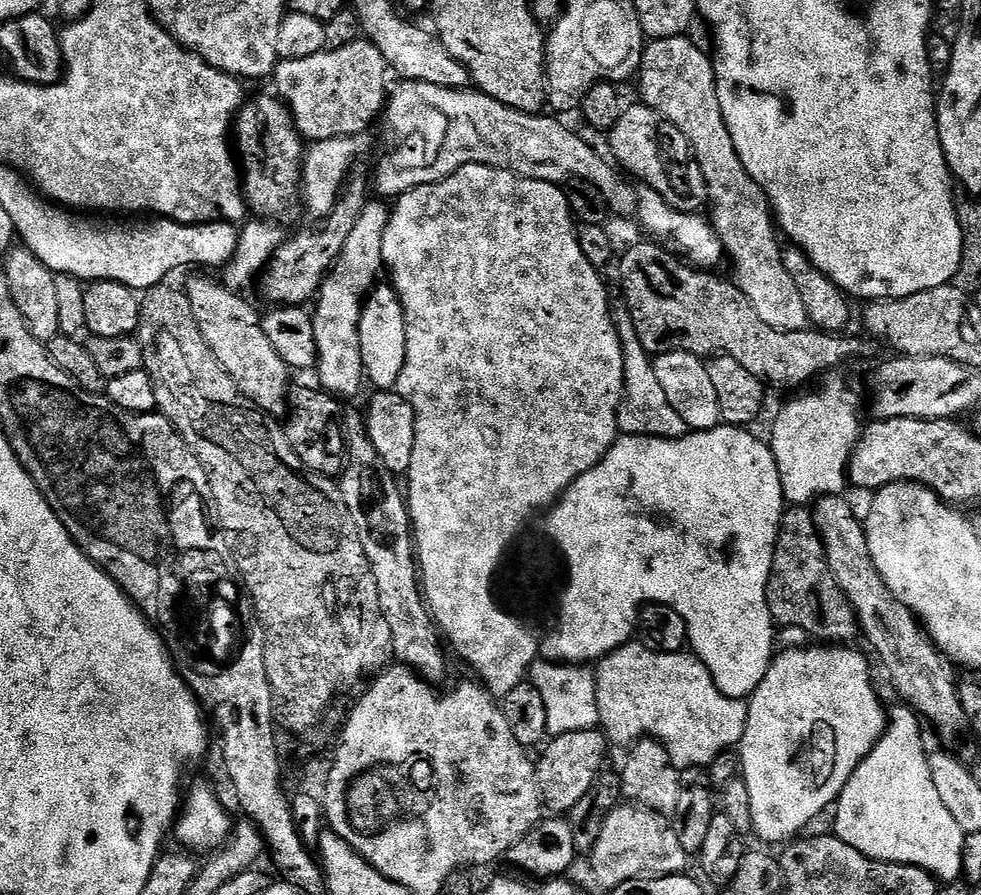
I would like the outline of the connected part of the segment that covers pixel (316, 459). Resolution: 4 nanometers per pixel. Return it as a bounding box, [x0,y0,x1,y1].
[286,388,350,478]

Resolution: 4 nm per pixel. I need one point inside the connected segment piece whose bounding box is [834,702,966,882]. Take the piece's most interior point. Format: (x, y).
(892, 811)

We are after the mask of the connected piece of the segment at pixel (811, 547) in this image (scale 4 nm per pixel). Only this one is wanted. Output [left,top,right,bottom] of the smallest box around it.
[768,510,858,642]

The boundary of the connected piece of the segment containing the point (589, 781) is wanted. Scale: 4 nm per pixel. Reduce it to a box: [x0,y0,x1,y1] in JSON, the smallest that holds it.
[538,730,610,814]

